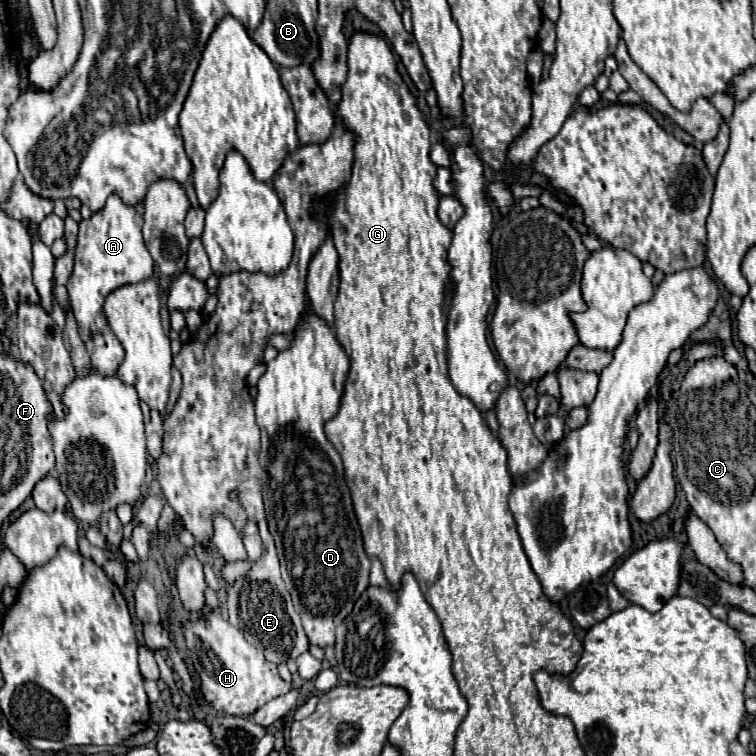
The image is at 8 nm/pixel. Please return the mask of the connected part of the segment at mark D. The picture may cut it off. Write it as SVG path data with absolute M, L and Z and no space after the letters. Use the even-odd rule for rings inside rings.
M306 309L304 321L296 327L290 347L278 351L276 359L266 363L266 371L258 381L256 397L256 423L264 439L260 465L264 467L262 493L268 527L274 535L278 557L282 561L282 577L290 589L296 611L300 611L304 631L310 643L316 643L318 647L334 645L334 629L338 627L338 623L342 623L342 619L346 619L346 615L350 615L356 599L362 595L362 591L366 591L370 573L370 559L362 547L360 529L352 511L350 491L344 481L342 459L324 435L326 421L330 421L338 413L348 365L348 357L342 351L342 345L338 343L332 327L320 315ZM278 459L282 459L280 471L268 473L268 463L278 463Z

